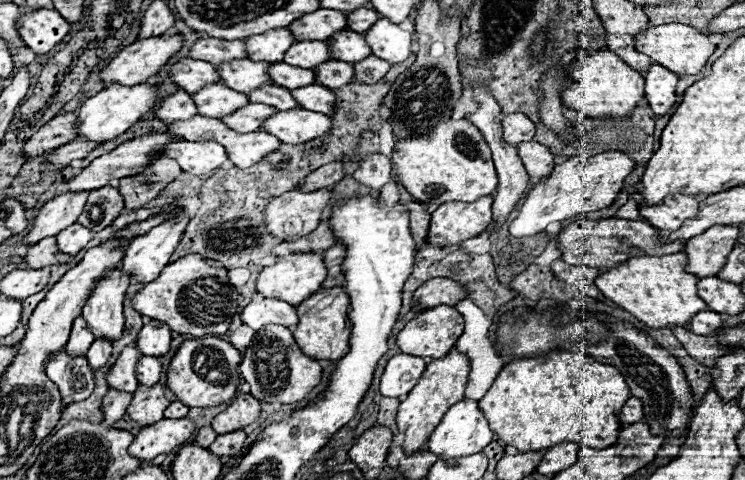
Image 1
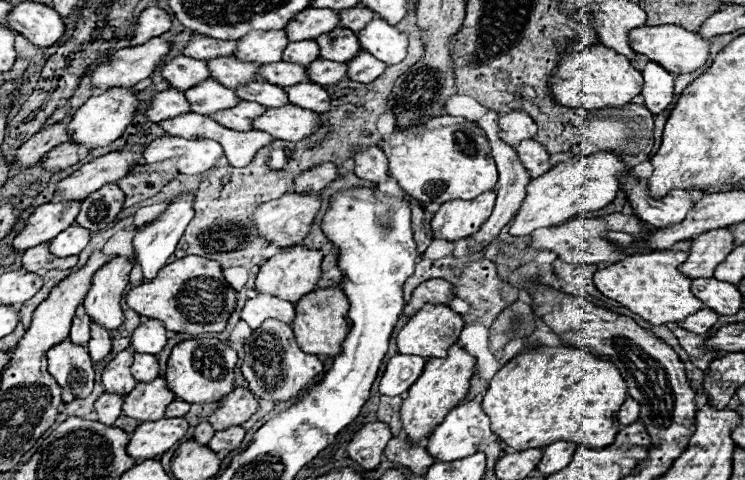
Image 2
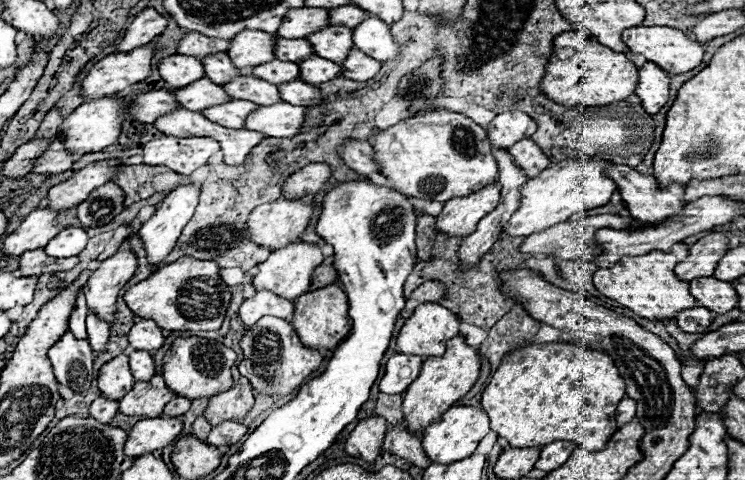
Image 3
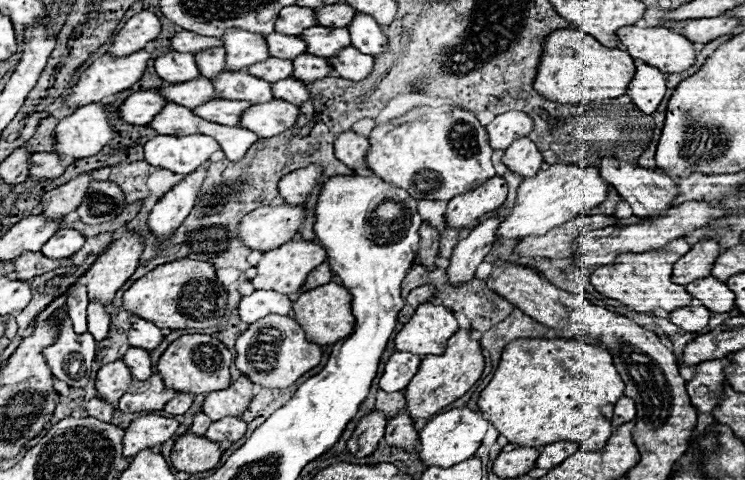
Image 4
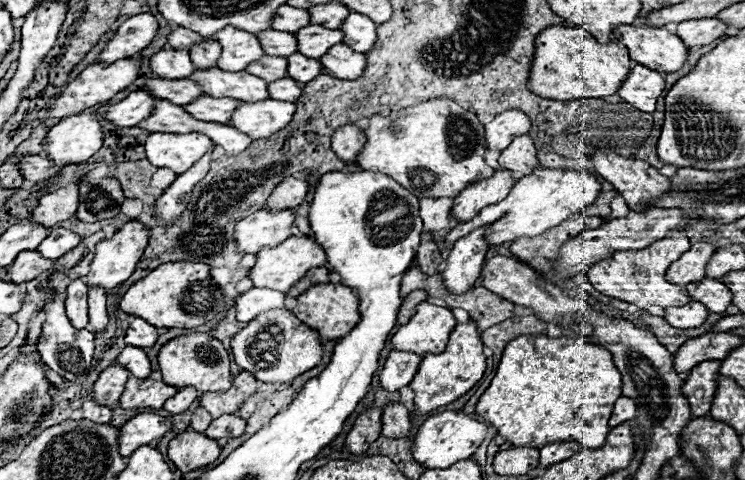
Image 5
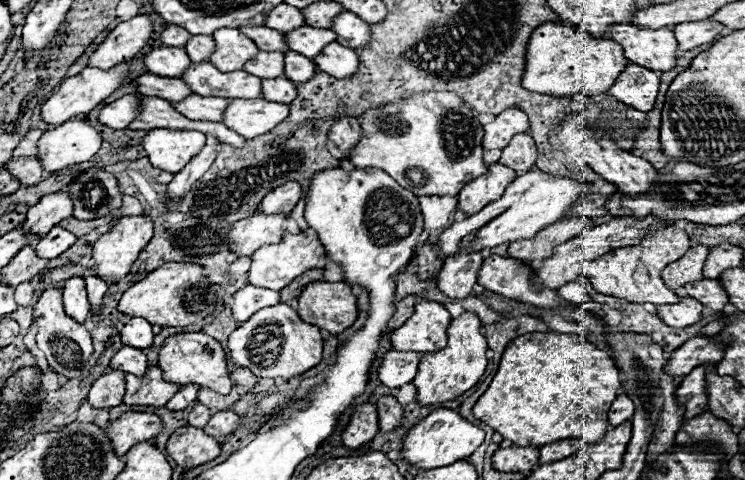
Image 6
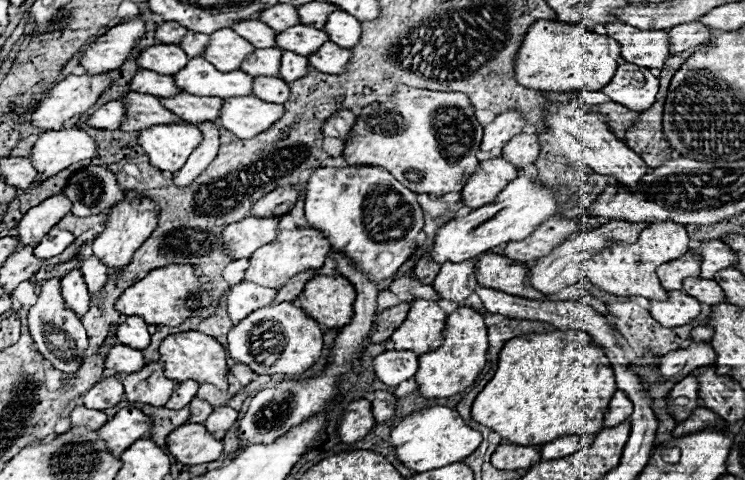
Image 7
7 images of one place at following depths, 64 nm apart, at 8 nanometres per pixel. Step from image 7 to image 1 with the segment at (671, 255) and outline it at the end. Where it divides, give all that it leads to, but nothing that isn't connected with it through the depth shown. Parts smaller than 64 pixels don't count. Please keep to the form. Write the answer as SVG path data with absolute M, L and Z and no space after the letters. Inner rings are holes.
M684 252L664 254L664 256L634 256L634 260L626 260L626 264L618 264L618 268L610 272L598 274L596 286L598 290L616 302L620 308L634 314L640 322L650 328L668 328L668 326L686 326L686 322L706 310L706 304L698 300L696 282L698 278L684 272L688 258Z

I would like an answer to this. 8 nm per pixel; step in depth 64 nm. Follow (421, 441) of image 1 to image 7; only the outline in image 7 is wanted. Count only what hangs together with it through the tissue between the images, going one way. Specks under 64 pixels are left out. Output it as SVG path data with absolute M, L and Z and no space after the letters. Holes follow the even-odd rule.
M460 306L446 318L442 346L436 348L434 352L420 356L420 366L414 376L420 386L420 394L424 398L450 398L466 390L468 386L474 384L476 376L484 368L486 350L488 350L488 332L482 314L470 306Z

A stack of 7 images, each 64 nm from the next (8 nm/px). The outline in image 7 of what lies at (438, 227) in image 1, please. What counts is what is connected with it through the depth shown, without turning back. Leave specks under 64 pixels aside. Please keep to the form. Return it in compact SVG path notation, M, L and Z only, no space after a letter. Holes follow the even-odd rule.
M504 156L484 160L480 164L480 170L466 182L462 190L462 202L472 210L490 204L514 178L518 178L518 168L514 168L514 164L508 164Z

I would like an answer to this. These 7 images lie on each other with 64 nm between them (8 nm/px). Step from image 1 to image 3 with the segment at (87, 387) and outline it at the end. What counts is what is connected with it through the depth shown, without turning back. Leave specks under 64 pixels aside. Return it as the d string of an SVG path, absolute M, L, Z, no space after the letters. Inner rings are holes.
M68 330L58 344L48 350L48 358L54 368L54 376L60 384L70 386L74 392L82 392L90 388L94 378L92 362L94 352L88 340L78 340Z

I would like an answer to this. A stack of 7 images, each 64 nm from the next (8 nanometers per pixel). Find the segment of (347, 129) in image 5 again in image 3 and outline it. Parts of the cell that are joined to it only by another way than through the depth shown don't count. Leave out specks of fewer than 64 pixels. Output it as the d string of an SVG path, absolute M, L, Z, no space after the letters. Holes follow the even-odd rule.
M346 140L344 146L338 150L338 154L342 156L342 160L346 162L348 168L356 170L360 176L370 176L370 174L378 174L378 166L372 160L372 146L368 140Z

